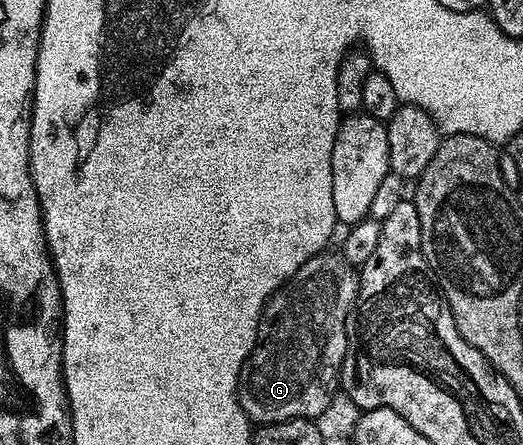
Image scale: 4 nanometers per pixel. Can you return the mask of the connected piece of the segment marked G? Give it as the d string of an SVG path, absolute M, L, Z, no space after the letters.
M330 252L317 253L305 261L266 304L258 323L258 344L238 382L238 398L251 422L272 425L293 417L318 418L339 388L340 374L348 361L348 322L358 300L360 273L341 252Z

